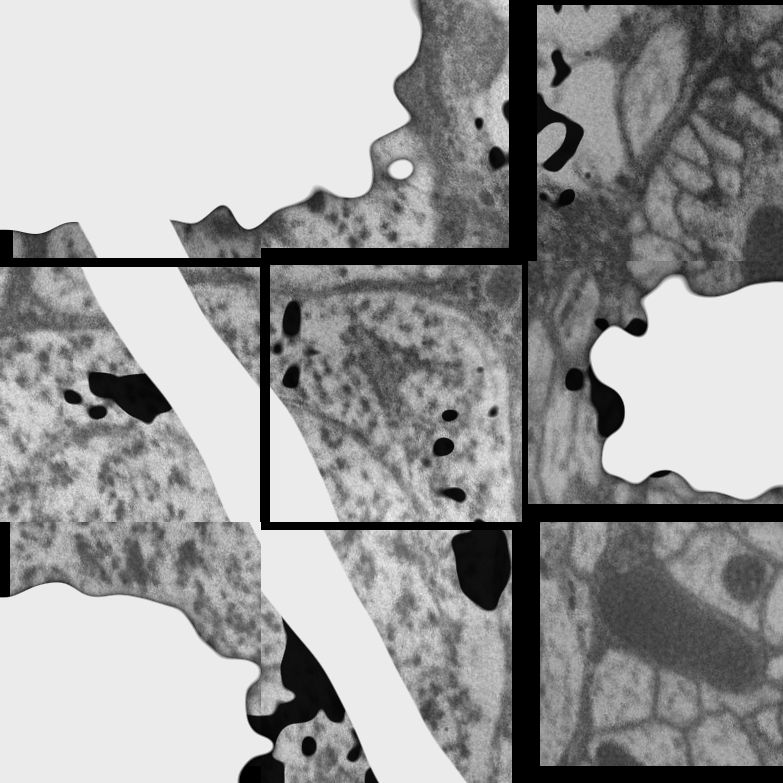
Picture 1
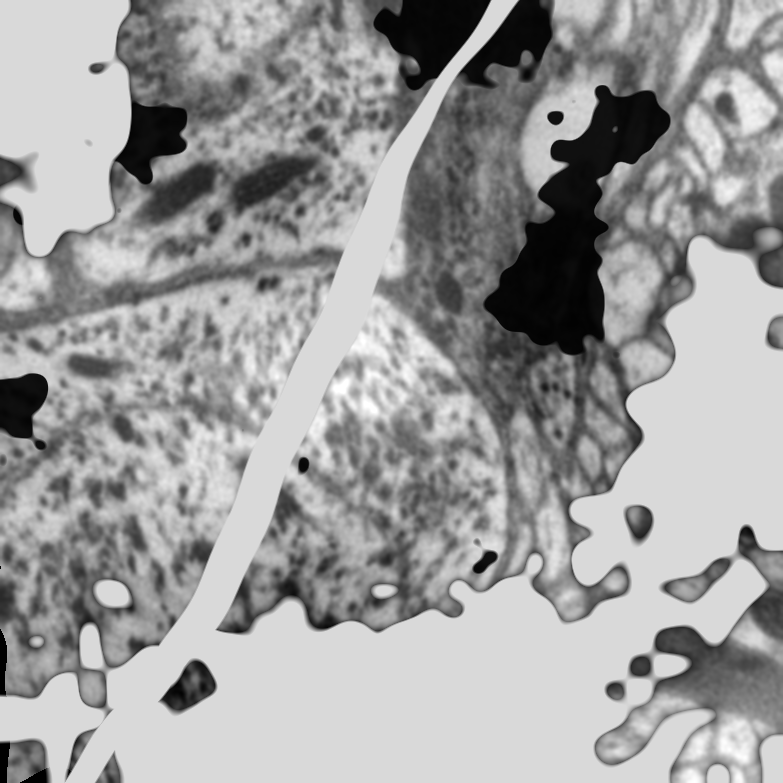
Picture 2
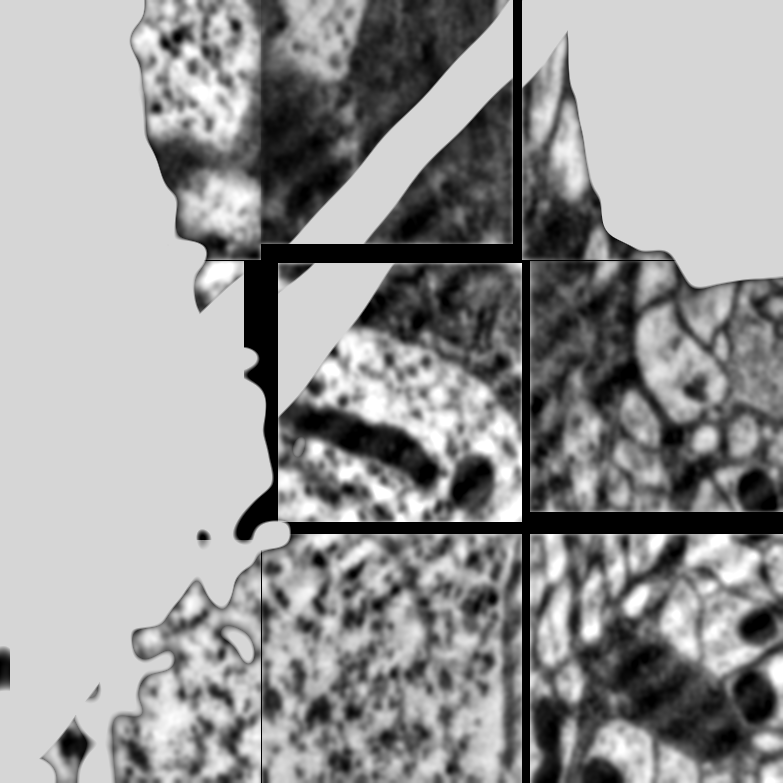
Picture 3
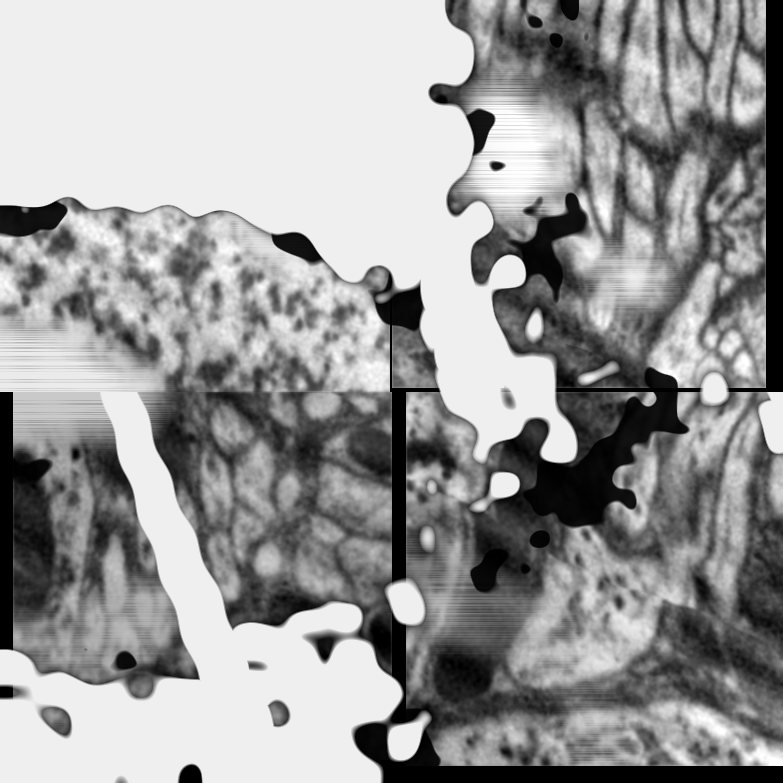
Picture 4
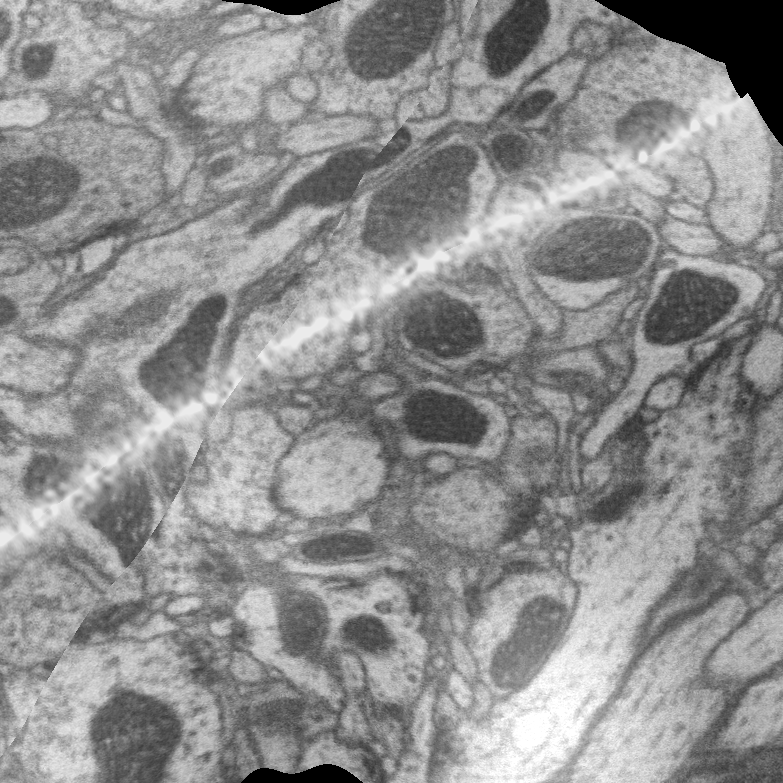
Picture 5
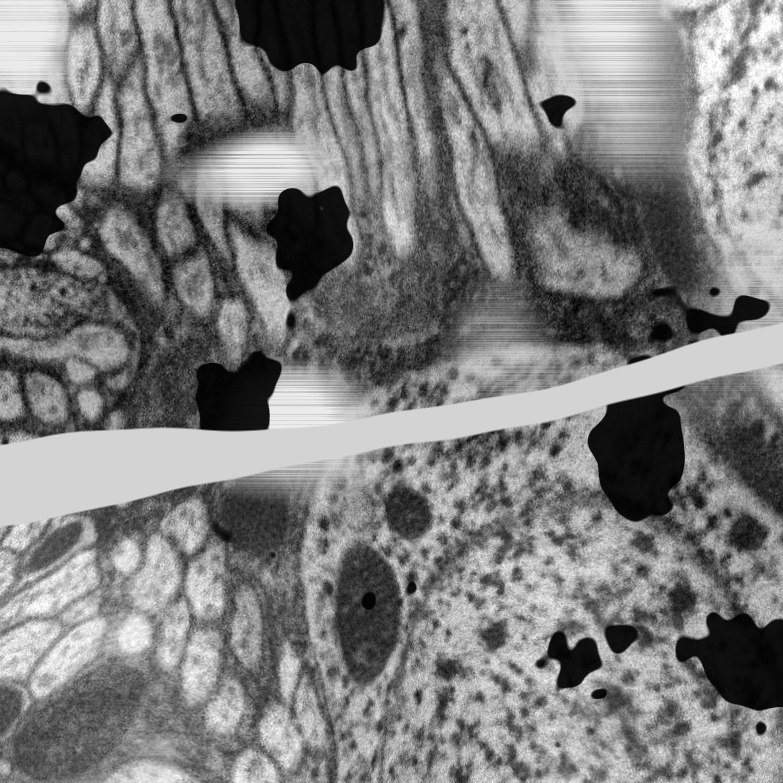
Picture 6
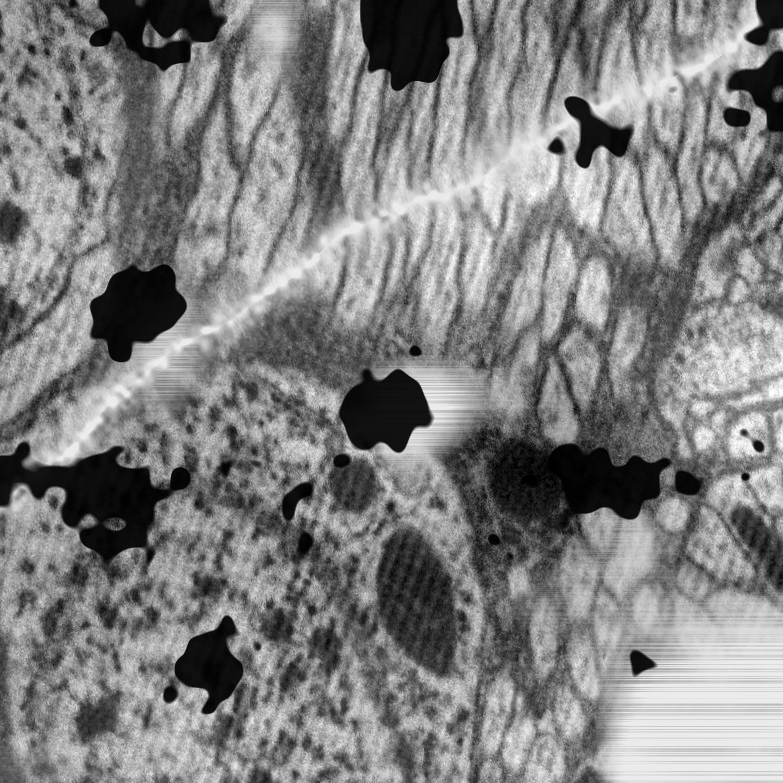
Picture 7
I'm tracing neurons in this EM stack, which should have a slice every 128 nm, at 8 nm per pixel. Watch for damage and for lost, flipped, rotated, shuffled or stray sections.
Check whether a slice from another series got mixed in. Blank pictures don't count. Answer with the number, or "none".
5

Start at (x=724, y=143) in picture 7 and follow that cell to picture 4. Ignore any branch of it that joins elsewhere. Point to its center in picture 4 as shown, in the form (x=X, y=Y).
(x=757, y=7)

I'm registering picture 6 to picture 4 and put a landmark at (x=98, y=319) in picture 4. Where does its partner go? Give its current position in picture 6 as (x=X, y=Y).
(x=667, y=740)

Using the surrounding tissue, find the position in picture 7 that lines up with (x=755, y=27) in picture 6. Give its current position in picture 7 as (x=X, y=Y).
(x=35, y=41)

